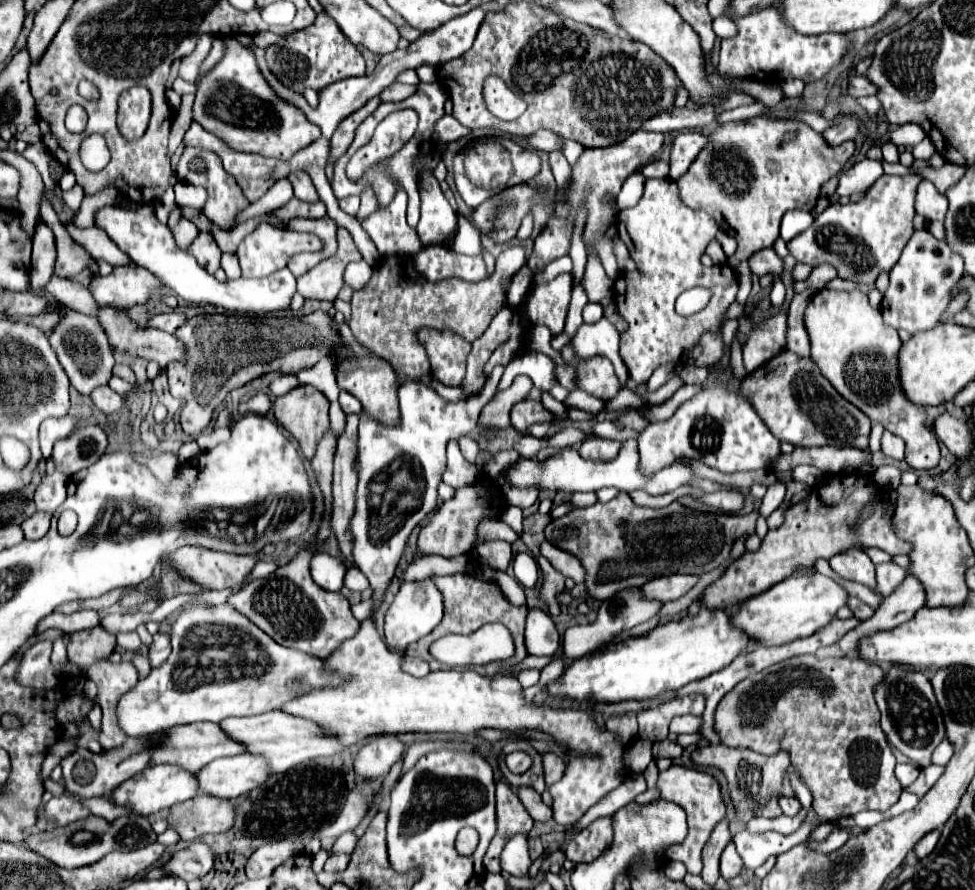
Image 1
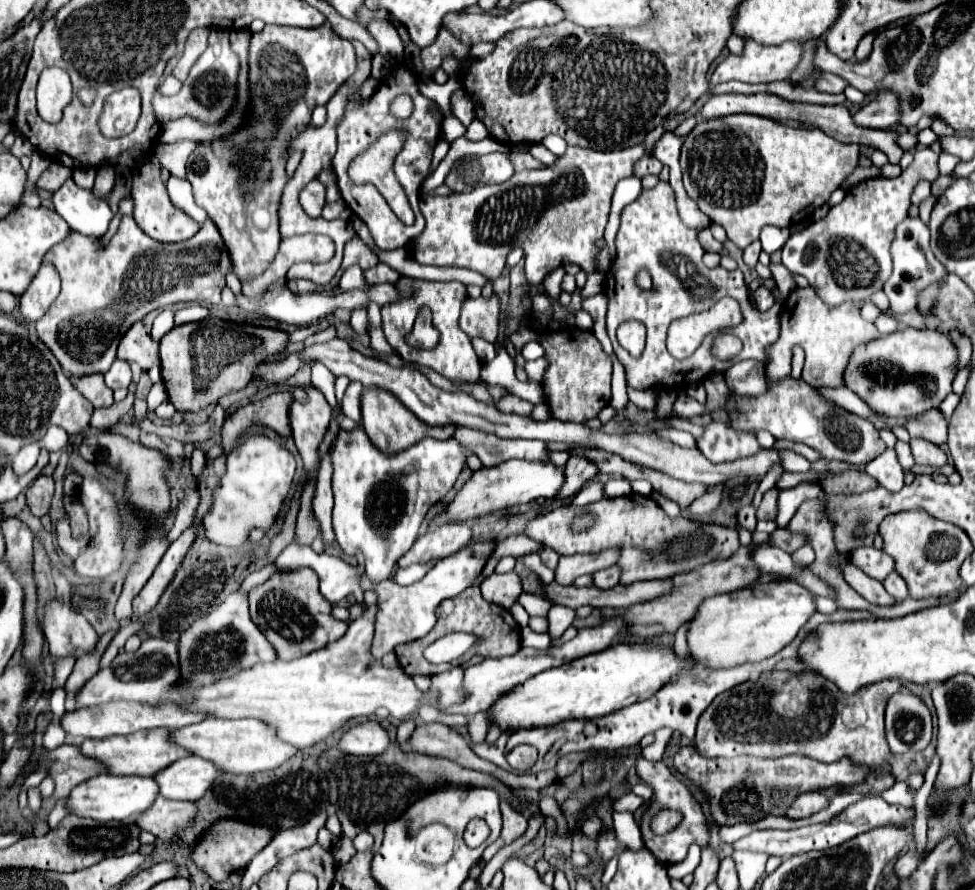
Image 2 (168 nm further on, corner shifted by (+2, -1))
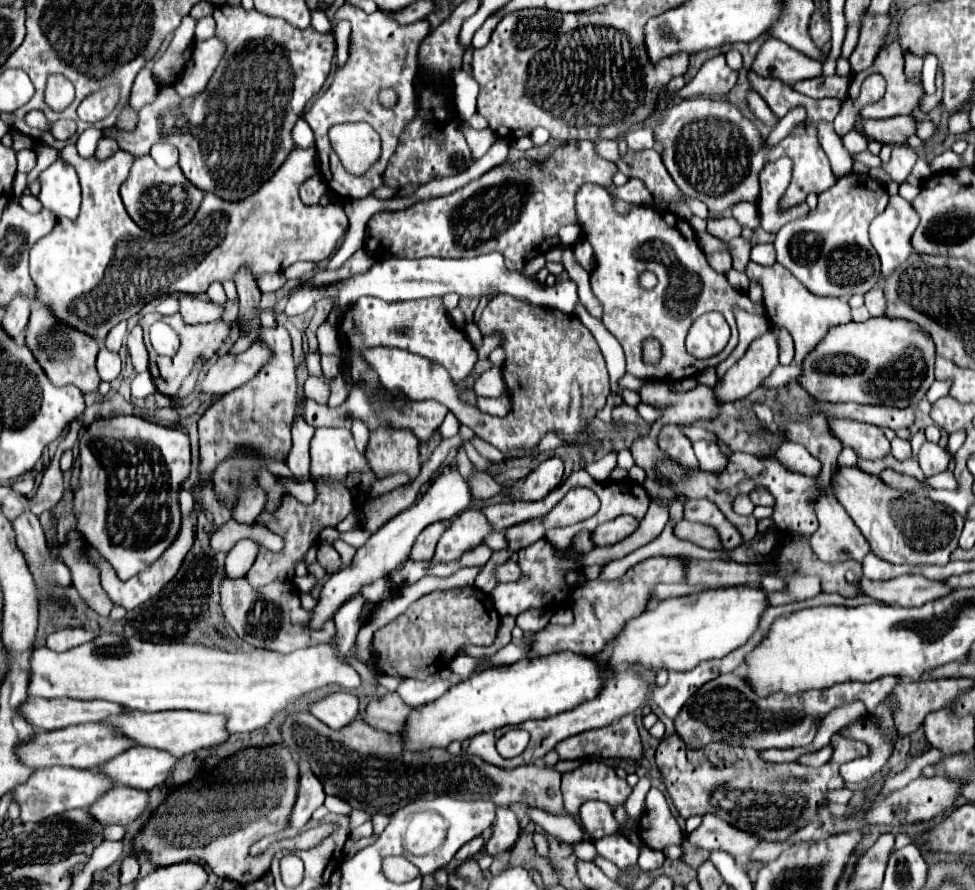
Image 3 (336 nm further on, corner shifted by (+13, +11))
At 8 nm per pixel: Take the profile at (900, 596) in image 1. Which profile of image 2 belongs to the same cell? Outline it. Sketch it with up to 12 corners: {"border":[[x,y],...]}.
{"border":[[899,573],[885,577],[883,587],[897,601],[909,597]]}

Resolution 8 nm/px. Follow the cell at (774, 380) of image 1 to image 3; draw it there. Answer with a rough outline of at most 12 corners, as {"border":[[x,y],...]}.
{"border":[[836,417],[828,425],[862,459],[882,459],[890,441],[880,427]]}

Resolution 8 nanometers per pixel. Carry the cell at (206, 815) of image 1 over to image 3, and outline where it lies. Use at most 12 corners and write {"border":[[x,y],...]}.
{"border":[[120,785],[90,813],[102,825],[126,825],[148,807],[148,793]]}

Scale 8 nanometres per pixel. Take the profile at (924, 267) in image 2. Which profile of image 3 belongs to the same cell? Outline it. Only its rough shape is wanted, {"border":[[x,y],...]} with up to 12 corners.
{"border":[[900,195],[870,225],[892,275],[912,253],[918,213]]}

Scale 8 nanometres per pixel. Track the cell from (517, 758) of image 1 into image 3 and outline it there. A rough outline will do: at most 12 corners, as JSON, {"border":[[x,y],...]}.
{"border":[[522,729],[506,731],[496,749],[502,757],[518,757],[528,745]]}

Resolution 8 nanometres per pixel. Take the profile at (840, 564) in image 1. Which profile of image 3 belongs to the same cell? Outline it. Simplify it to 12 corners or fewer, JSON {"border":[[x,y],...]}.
{"border":[[924,575],[846,581],[886,605],[920,607],[952,589]]}

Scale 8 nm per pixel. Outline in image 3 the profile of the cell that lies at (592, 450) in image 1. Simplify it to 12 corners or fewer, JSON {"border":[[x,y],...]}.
{"border":[[542,461],[506,493],[520,501],[540,501],[562,483],[564,461]]}

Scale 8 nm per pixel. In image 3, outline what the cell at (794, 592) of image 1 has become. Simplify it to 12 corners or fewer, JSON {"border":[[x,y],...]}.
{"border":[[764,587],[664,599],[616,637],[622,661],[688,671],[742,647]]}

